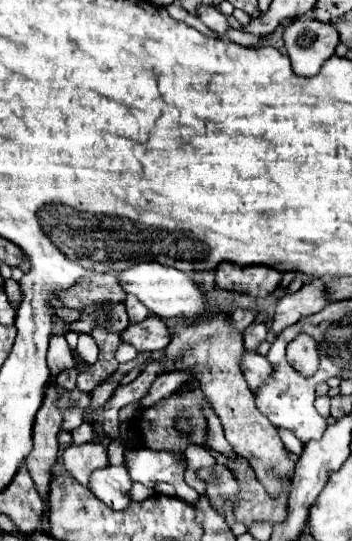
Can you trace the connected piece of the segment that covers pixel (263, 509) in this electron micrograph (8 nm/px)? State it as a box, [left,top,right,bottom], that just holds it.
[228,457,290,525]

